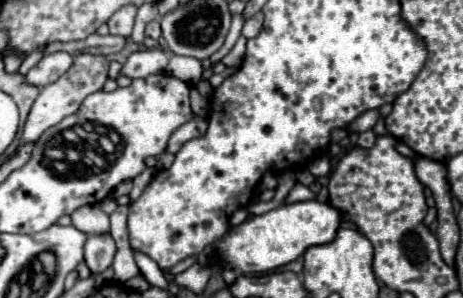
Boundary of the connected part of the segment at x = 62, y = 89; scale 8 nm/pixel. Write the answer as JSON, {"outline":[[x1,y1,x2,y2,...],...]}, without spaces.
{"outline":[[88,53,76,55,72,67,58,81,54,81,54,83,40,89,40,95,34,101,34,105,30,109,30,115,26,119,26,125,24,125,22,143,36,141,46,129,56,125,58,121,62,121,70,113,76,113,78,107,82,105,82,101,88,95,92,95,92,93,96,93,96,91,100,91,104,87,106,79,108,79,108,59,104,55,88,55]]}

